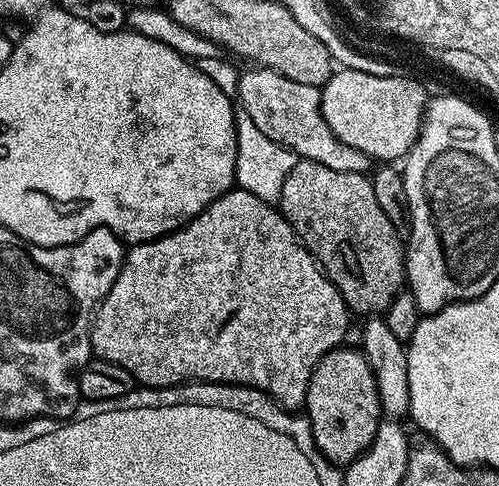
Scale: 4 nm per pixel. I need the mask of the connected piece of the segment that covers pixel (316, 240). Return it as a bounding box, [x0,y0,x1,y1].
[278,160,405,314]

